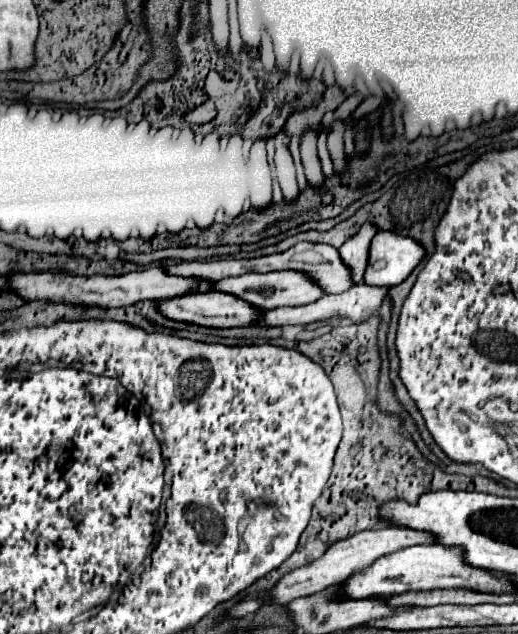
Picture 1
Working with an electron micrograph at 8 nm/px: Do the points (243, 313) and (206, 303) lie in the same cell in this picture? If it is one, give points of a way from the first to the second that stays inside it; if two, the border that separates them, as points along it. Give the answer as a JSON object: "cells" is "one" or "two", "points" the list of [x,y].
{"cells":"one","points":[[231,307]]}

